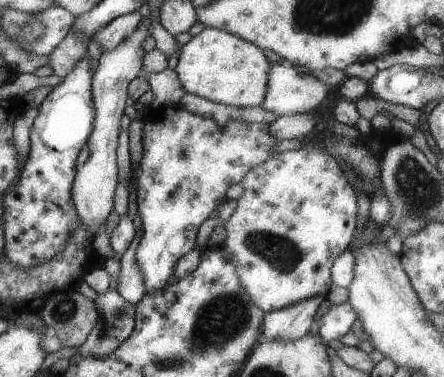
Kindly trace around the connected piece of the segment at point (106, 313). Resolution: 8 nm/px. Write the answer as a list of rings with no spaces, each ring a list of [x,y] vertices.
[[[109,288],[102,294],[97,293],[94,303],[98,312],[97,322],[75,355],[101,358],[117,348],[133,330],[134,306]]]

